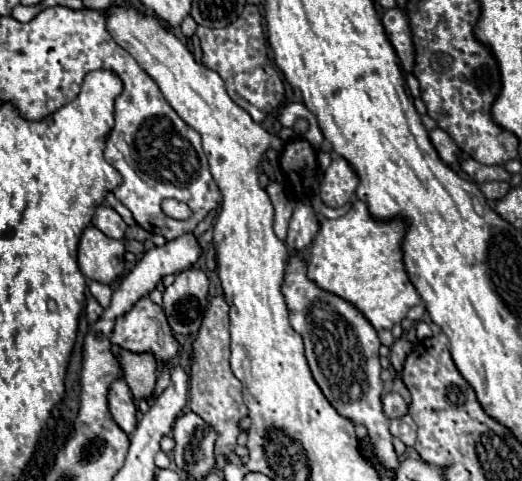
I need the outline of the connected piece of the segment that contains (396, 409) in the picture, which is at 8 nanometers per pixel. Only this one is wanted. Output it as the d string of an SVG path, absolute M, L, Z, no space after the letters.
M389 391L389 393L383 397L383 411L385 411L385 415L387 415L389 419L393 419L393 417L405 415L405 413L407 413L407 405L405 405L405 401L403 401L403 397L401 397L399 393Z

